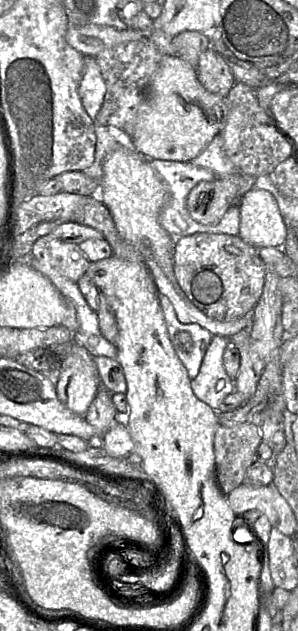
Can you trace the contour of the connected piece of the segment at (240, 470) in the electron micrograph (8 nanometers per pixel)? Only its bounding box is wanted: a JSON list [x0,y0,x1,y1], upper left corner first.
[214,423,261,495]

